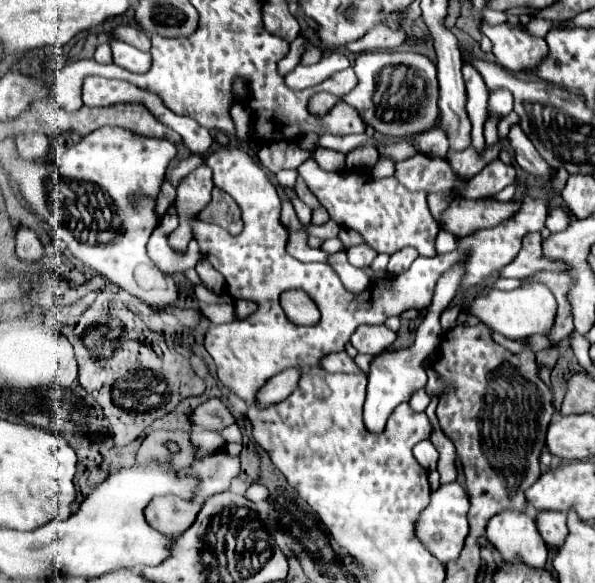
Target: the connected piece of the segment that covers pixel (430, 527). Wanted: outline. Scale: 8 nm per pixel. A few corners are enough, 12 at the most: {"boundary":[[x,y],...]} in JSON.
{"boundary":[[433,491],[415,535],[441,563],[459,557],[469,529],[467,491]]}

